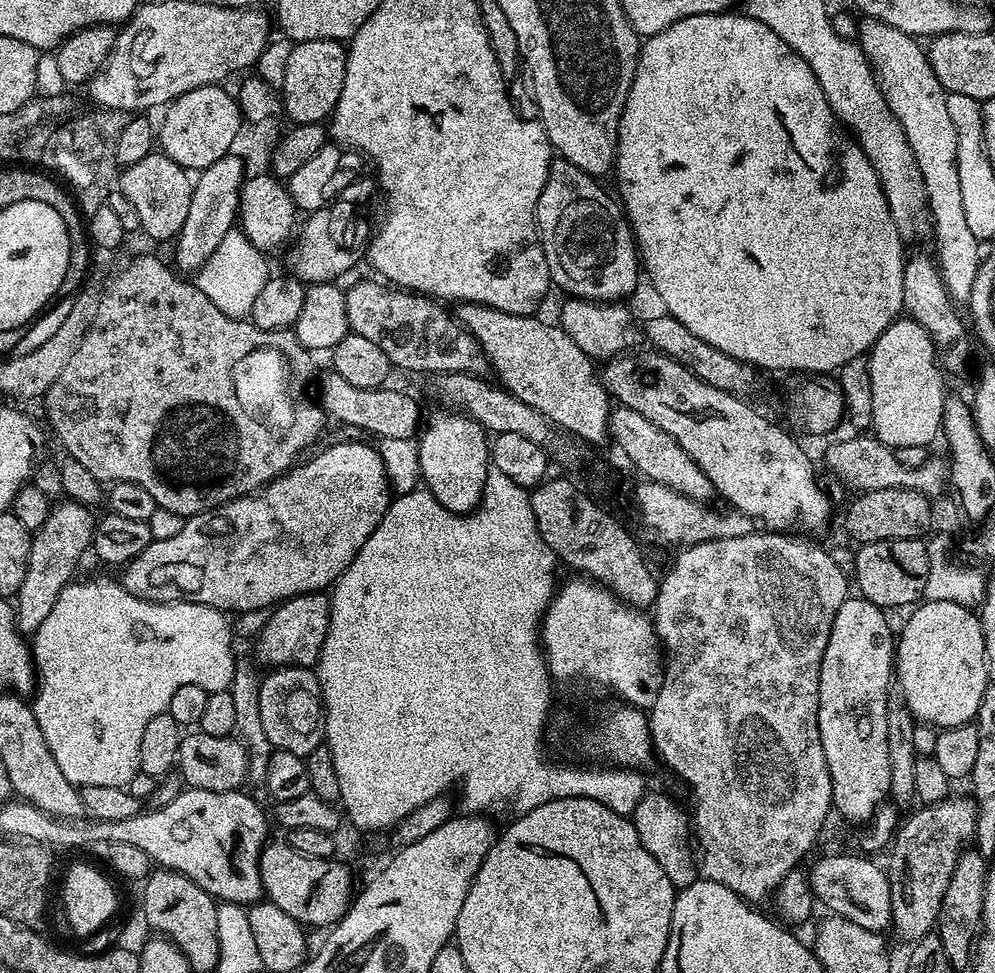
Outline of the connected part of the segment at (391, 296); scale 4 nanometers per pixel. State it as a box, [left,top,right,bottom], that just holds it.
[344,280,489,376]

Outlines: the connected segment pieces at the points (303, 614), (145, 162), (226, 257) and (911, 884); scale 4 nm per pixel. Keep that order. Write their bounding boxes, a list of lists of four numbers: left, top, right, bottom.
[[254,592,332,668],[118,150,193,242],[194,230,270,320],[886,794,976,942]]

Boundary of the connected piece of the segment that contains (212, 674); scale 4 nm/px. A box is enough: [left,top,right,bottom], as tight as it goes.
[31,580,235,788]

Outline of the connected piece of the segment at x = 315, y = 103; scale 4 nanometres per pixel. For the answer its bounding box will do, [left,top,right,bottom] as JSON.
[282,40,347,124]

